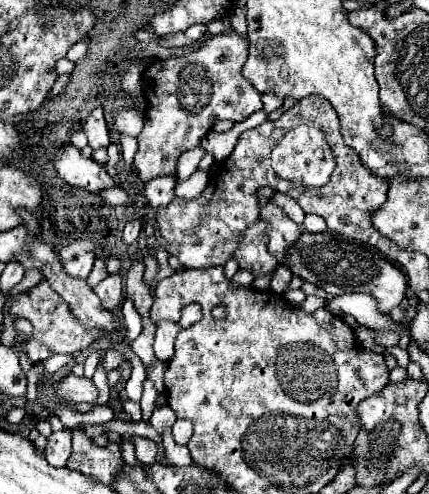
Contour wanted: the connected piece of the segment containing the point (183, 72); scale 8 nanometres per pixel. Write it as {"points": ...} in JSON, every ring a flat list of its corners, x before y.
{"points":[[235,30,217,34,217,36,203,36,197,50,185,52,181,56,169,56,169,58,155,58,145,74,143,74,143,96,147,100,145,110,145,126,141,134,137,136,139,150,135,154,135,170,143,182,149,182,157,176,177,176,177,160,179,156,199,146,201,138,207,136,207,132,213,128,217,120,231,120,231,122,243,122,253,112,263,108,261,94,241,78,241,66,247,58,247,40,237,34]]}

